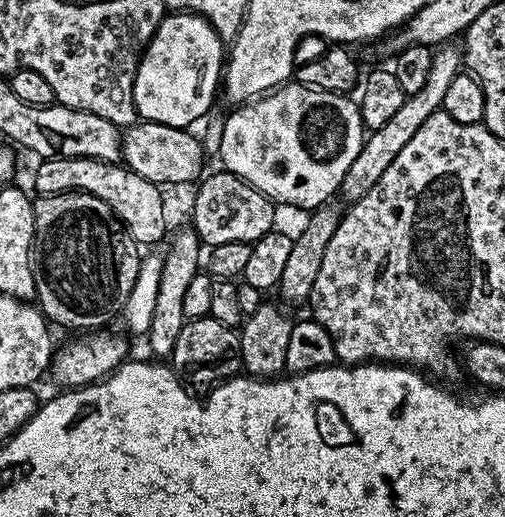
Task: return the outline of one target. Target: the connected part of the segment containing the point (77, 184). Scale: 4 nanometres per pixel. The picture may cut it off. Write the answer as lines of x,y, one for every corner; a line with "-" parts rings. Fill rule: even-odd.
65,157
45,159
35,171
35,187
39,195
61,195
68,191
84,191
85,194
105,201
111,211
130,230
140,245
159,243
167,231
167,207
163,204
160,184
145,181
136,171
119,163
103,163
100,159

